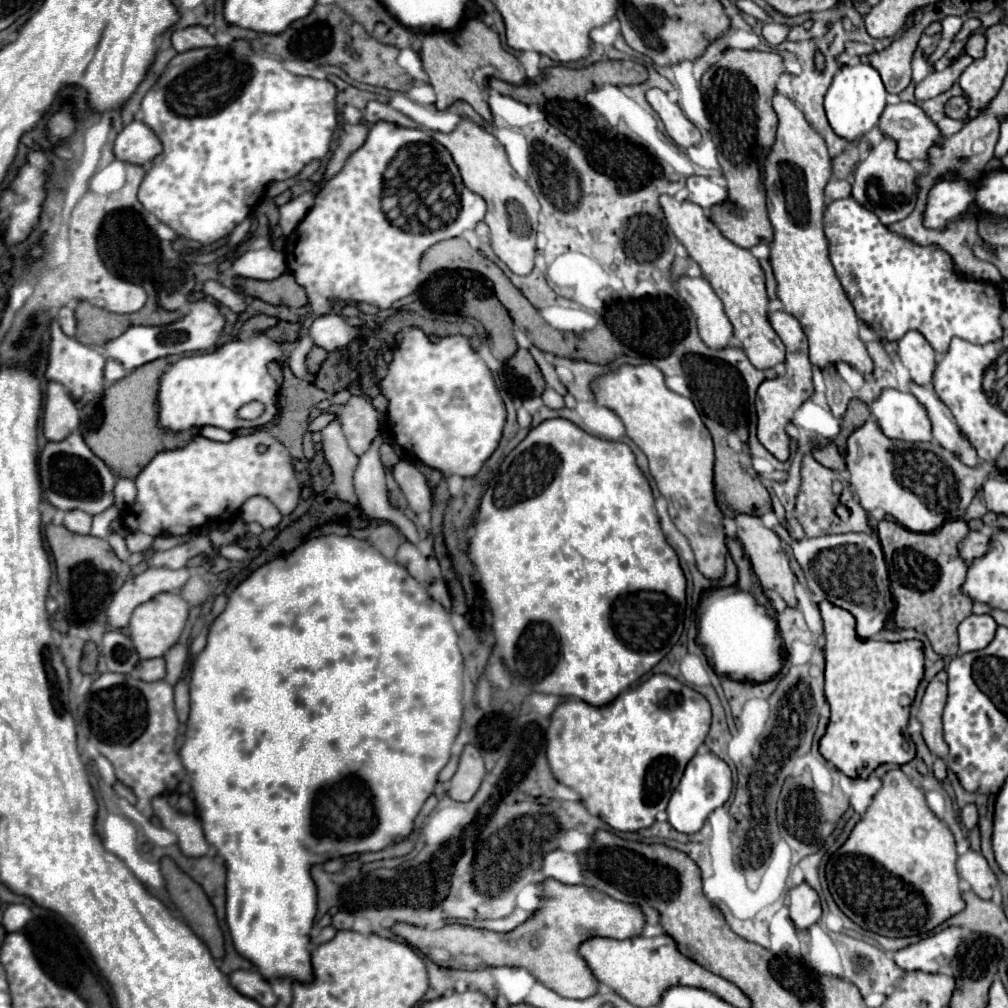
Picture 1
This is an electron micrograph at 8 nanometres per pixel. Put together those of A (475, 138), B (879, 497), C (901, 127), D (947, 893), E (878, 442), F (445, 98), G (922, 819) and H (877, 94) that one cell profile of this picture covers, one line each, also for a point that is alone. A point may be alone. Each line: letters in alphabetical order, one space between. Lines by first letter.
A
B E
C
D G
F
H

